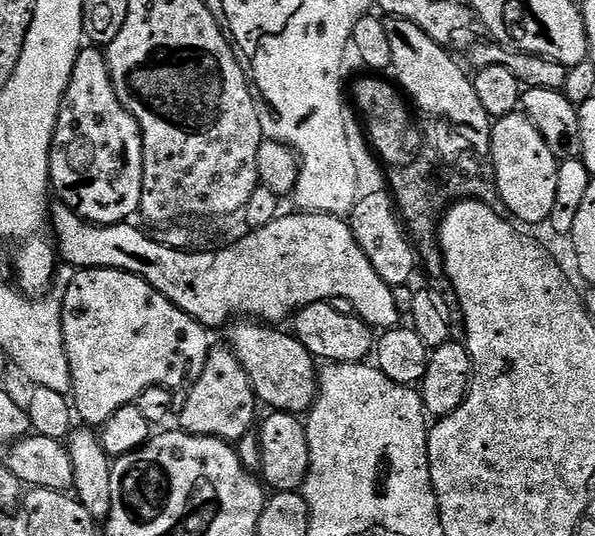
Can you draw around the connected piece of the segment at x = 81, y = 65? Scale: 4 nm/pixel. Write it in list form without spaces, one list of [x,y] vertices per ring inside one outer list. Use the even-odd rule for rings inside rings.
[[[97,48],[81,49],[61,101],[51,144],[49,181],[56,197],[79,217],[96,225],[115,226],[119,222],[129,222],[132,214],[136,215],[141,209],[144,171],[141,129],[131,112],[119,104],[119,96],[115,96],[108,57]]]

